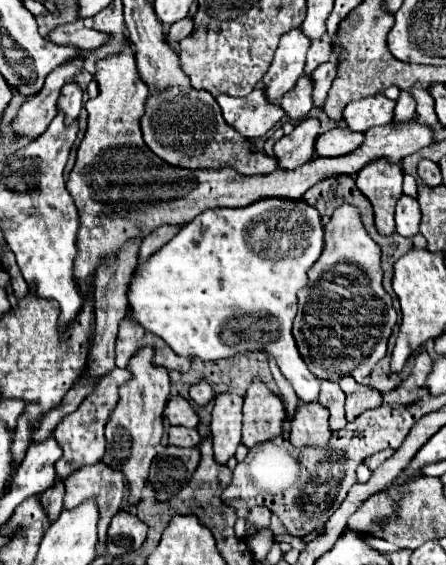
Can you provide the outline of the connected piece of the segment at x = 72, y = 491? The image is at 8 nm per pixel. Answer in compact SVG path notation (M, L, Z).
M96 463L92 467L80 469L76 471L76 475L70 475L68 479L64 479L66 485L66 497L64 497L64 507L76 507L76 503L82 503L84 499L88 499L88 495L100 495L100 547L106 541L106 529L108 523L112 519L112 515L116 515L116 511L120 511L120 501L122 501L122 493L124 493L124 475L118 469L108 467L106 463Z

